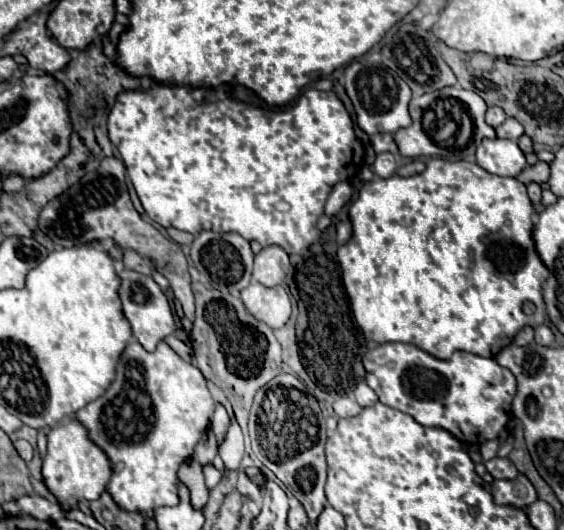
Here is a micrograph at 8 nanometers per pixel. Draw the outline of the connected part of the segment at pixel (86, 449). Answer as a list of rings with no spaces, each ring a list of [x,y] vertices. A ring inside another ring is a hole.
[[[71,418],[63,422],[63,426],[49,430],[41,474],[47,490],[57,498],[59,506],[63,510],[73,510],[77,508],[77,502],[93,502],[105,492],[107,480],[111,478],[111,466],[107,456],[103,456],[103,452],[99,452],[99,448],[87,440],[87,430]]]

